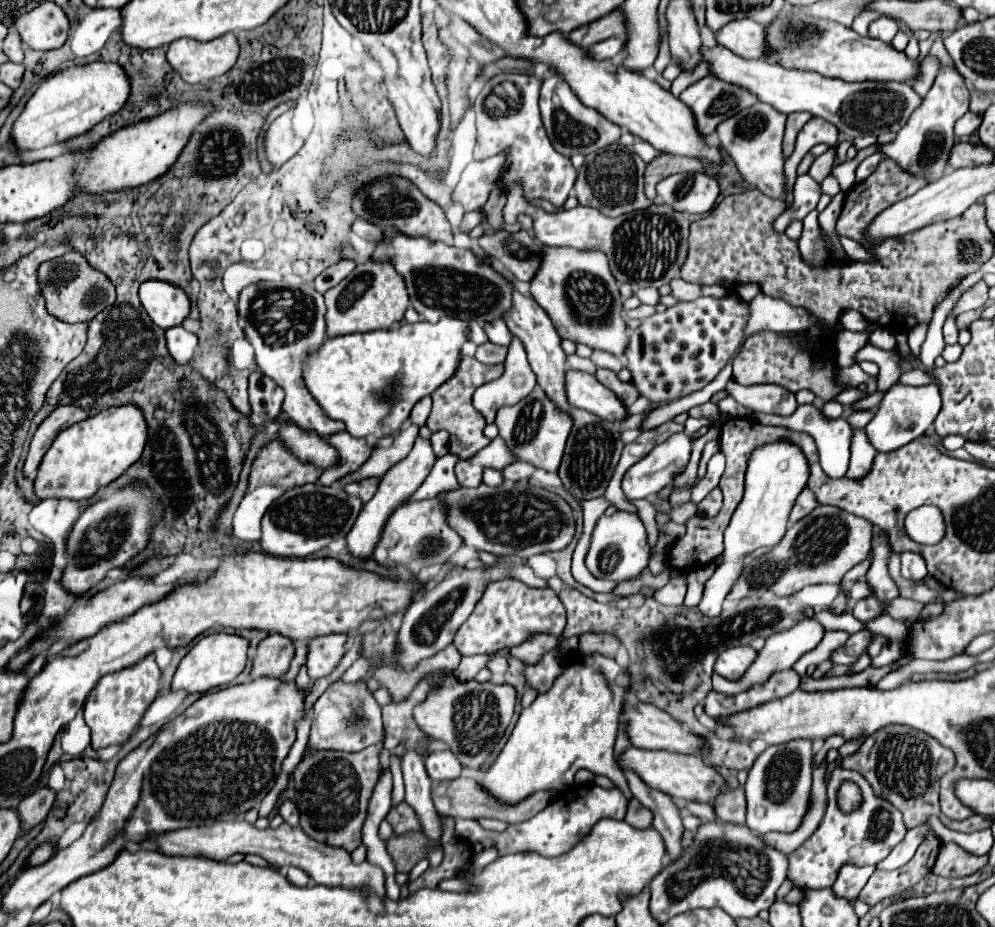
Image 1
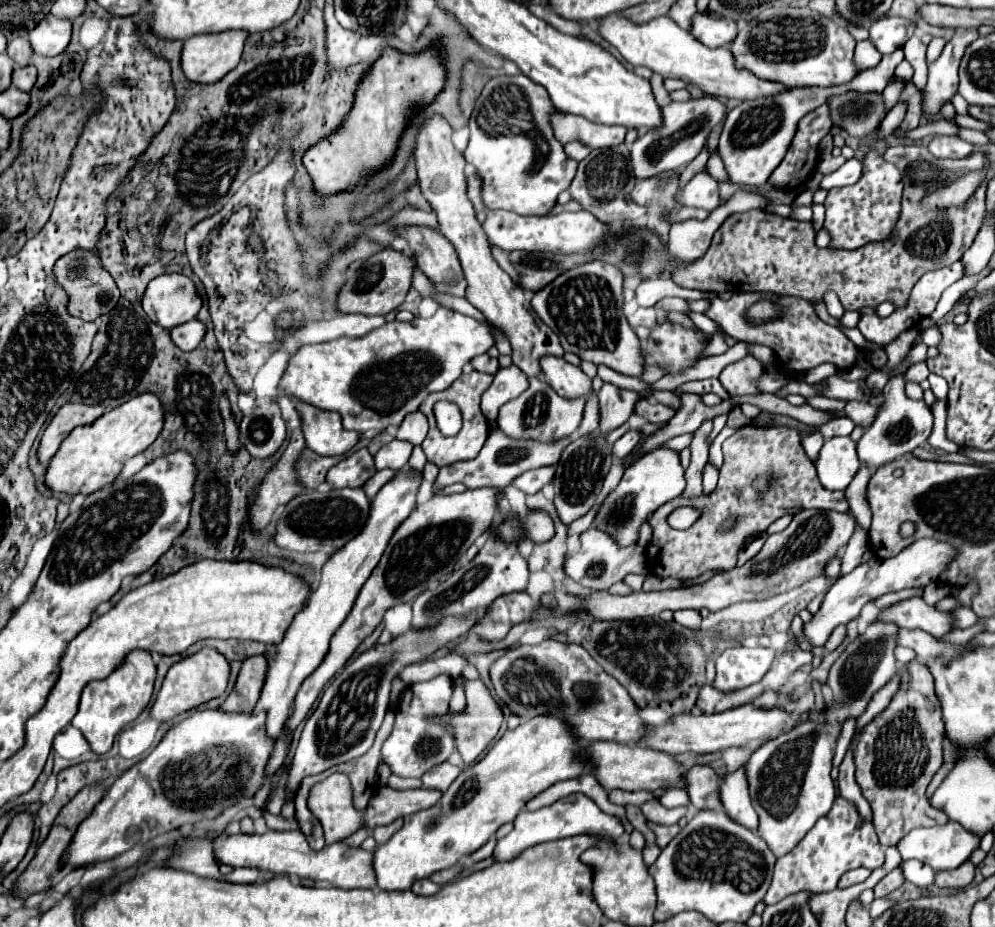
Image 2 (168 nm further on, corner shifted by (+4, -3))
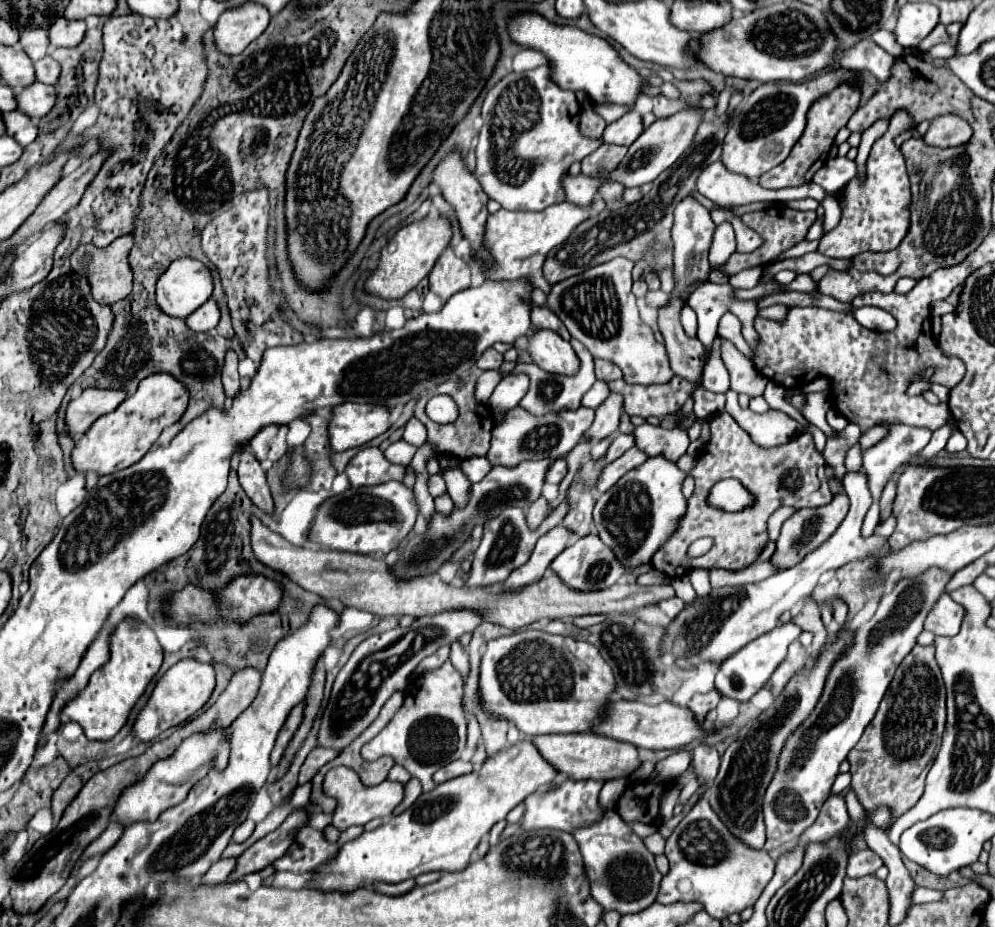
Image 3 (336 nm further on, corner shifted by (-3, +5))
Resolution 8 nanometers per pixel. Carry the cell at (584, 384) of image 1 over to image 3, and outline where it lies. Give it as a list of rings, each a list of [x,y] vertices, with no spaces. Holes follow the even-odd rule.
[[[549,329],[533,331],[527,353],[535,365],[549,373],[575,373],[579,369],[579,359],[569,341],[561,339],[555,331]]]

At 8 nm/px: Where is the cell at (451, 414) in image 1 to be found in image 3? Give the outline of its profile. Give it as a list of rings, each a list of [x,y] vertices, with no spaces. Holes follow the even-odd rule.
[[[469,375],[465,377],[461,383],[449,379],[443,385],[439,385],[437,389],[433,389],[429,395],[421,397],[415,405],[415,417],[427,427],[429,433],[429,441],[439,449],[439,453],[447,453],[447,455],[455,455],[459,459],[469,459],[469,457],[483,457],[489,451],[489,441],[491,441],[491,431],[493,431],[493,415],[489,413],[489,409],[483,403],[477,403],[473,399],[473,387],[475,387],[475,377]],[[431,395],[449,395],[453,397],[453,401],[459,407],[459,417],[453,423],[441,425],[441,423],[433,423],[427,415],[425,415],[425,403]]]

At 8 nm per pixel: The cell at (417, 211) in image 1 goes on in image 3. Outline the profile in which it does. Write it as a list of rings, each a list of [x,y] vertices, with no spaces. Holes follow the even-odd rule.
[[[447,247],[429,273],[429,289],[447,301],[451,295],[467,287],[471,287],[471,265],[465,259],[455,257],[453,249]]]

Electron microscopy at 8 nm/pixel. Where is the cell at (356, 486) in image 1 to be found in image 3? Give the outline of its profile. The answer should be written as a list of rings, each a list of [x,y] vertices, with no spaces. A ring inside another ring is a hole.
[[[431,475],[431,477],[429,477],[429,491],[431,491],[433,499],[447,493],[447,487],[445,487],[445,481],[443,481],[441,475]]]

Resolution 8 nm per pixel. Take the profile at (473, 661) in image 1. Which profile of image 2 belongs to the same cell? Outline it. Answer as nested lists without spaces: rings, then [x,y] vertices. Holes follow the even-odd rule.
[[[458,677],[458,679],[454,679],[454,695],[452,695],[452,701],[450,701],[450,709],[460,711],[460,709],[464,709],[464,705],[466,705],[466,699],[464,699],[464,679]]]

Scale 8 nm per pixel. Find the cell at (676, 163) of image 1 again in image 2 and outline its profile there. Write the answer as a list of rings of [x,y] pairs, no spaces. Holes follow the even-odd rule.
[[[674,169],[656,177],[638,179],[632,191],[632,201],[648,207],[648,229],[653,233],[658,233],[660,240],[666,246],[670,225],[661,219],[661,215],[665,210],[675,208],[679,180],[680,171]]]

